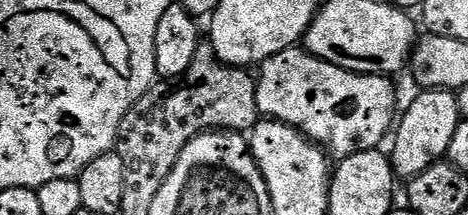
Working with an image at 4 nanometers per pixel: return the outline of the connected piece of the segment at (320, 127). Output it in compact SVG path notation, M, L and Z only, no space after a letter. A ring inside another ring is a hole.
M296 47L281 51L263 62L257 73L255 94L257 107L264 118L292 125L332 158L342 159L361 151L379 149L386 137L388 140L397 121L397 109L395 113L395 89L387 81L390 80L383 75L351 73Z

